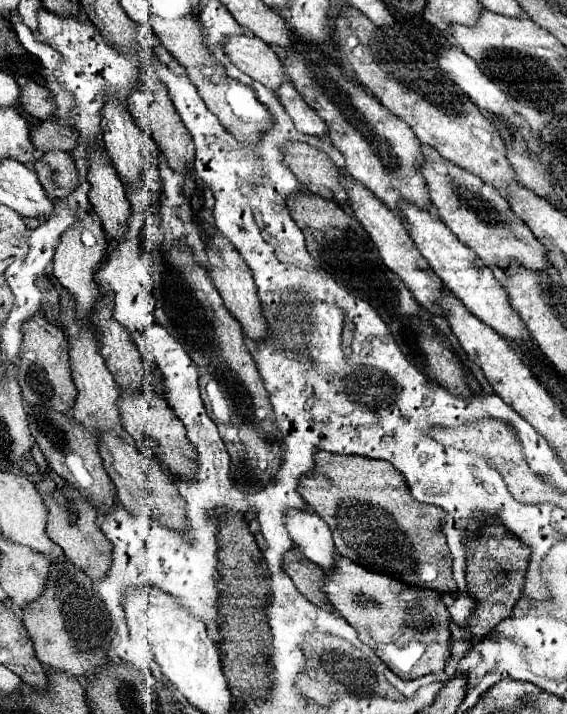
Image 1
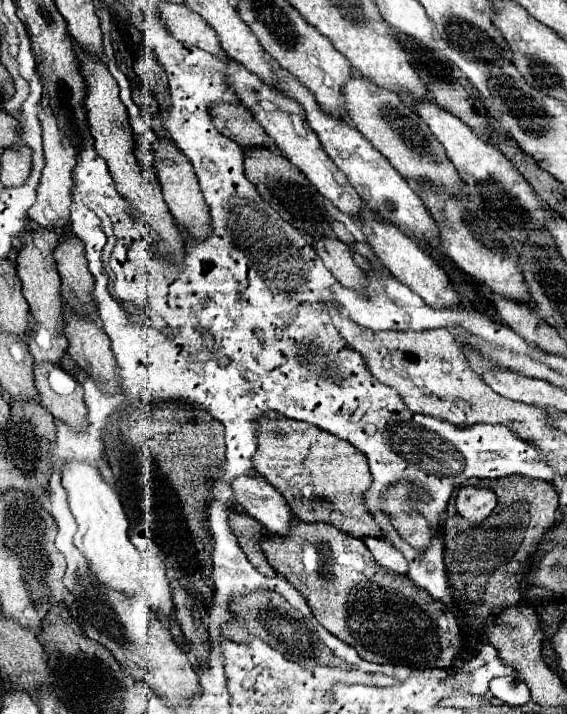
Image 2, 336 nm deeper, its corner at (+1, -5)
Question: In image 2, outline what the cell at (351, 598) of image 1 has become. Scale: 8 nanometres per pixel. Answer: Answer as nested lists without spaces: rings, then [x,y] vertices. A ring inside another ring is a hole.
[[[295,521],[289,535],[265,539],[261,547],[275,571],[305,595],[315,619],[329,633],[355,647],[361,659],[417,669],[449,669],[453,665],[461,647],[453,611],[413,585],[407,575],[377,565],[363,541],[333,525]]]

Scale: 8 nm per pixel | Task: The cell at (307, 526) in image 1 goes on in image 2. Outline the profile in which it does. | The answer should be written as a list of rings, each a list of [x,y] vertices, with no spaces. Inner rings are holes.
[[[239,477],[231,487],[237,503],[271,533],[287,535],[291,531],[295,519],[291,507],[263,477]]]

